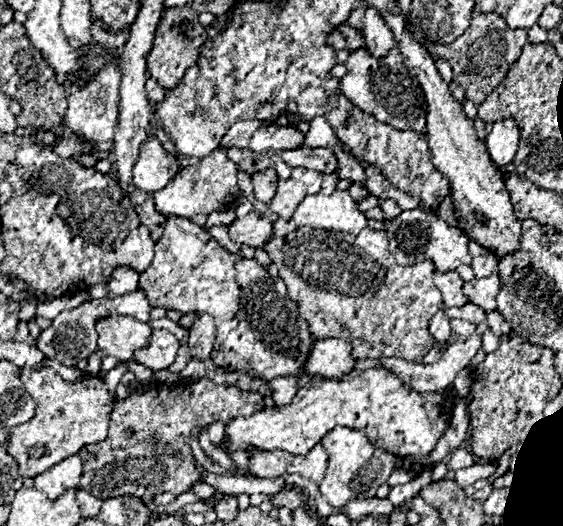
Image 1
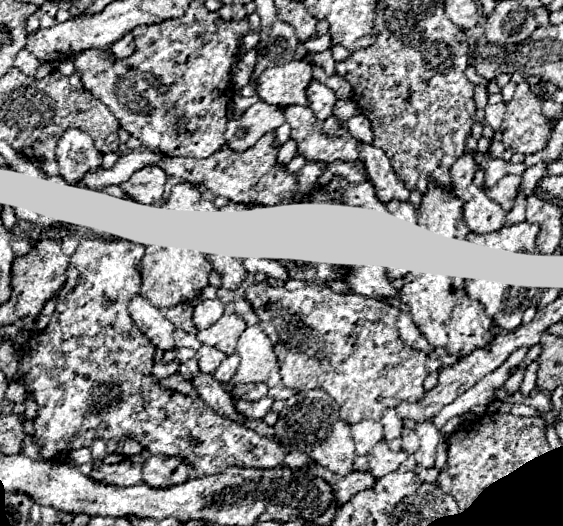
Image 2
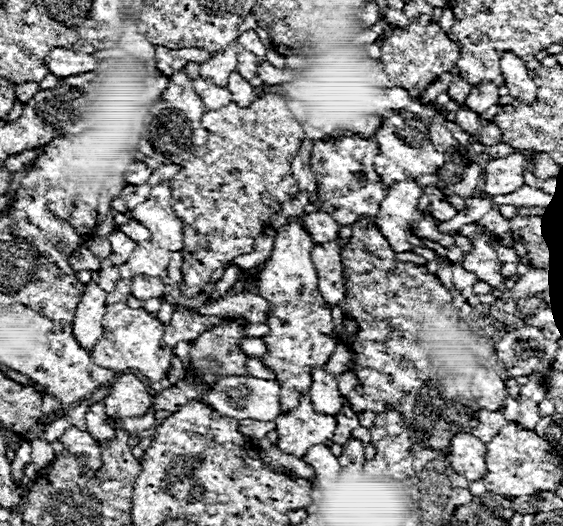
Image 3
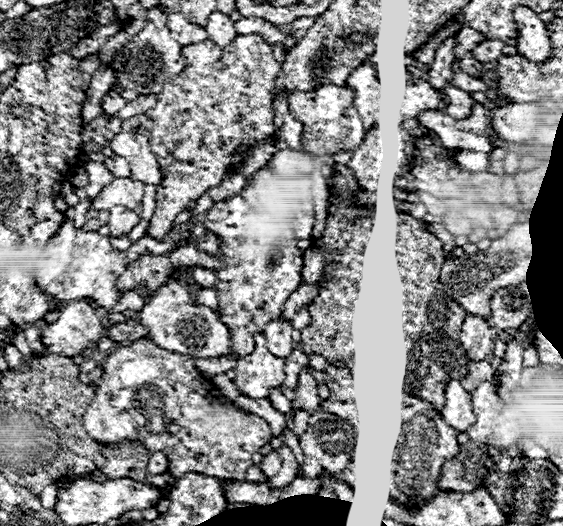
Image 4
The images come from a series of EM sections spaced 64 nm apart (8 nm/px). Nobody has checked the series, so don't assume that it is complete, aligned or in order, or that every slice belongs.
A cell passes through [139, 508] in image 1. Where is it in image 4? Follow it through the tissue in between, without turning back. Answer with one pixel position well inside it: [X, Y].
[477, 338]

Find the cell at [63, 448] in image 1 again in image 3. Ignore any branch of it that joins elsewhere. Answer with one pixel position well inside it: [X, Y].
[437, 488]

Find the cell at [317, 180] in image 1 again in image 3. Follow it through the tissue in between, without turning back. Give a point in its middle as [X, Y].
[122, 247]

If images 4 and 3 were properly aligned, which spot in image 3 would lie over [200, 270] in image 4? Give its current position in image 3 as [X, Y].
[235, 337]

